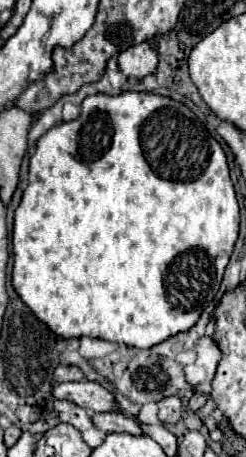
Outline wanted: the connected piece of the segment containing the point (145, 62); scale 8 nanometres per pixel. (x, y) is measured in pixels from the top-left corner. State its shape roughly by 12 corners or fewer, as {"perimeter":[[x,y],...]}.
{"perimeter":[[135,44],[119,54],[125,76],[143,78],[157,68],[157,52]]}

